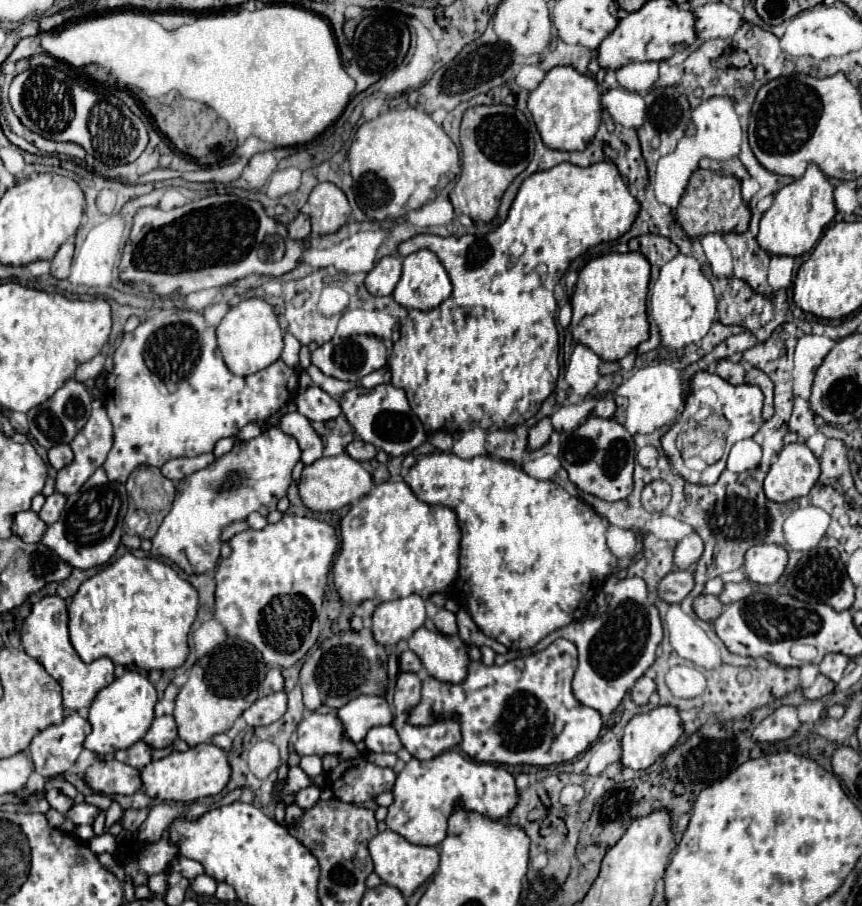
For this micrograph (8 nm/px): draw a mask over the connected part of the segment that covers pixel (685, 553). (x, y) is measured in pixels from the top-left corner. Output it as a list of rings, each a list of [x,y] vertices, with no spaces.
[[[691,531],[683,541],[677,543],[677,549],[675,549],[675,565],[677,569],[687,569],[691,563],[699,561],[703,553],[703,539]]]

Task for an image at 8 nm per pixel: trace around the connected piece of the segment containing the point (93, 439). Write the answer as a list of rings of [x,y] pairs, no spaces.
[[[95,399],[93,401],[93,413],[91,413],[87,425],[71,441],[71,449],[73,449],[75,457],[73,457],[73,461],[69,465],[65,465],[57,473],[55,489],[59,493],[63,493],[63,495],[71,495],[71,493],[79,491],[81,485],[103,465],[103,461],[107,459],[107,453],[111,451],[111,445],[113,445],[113,427],[111,427],[111,421],[107,417],[107,409],[105,409],[105,405],[103,405],[101,399]]]

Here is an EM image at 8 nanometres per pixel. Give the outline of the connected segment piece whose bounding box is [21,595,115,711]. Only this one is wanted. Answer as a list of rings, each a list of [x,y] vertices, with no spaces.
[[[53,595],[53,597],[43,597],[39,603],[33,605],[31,615],[25,619],[21,627],[21,643],[23,649],[29,657],[37,659],[45,671],[59,681],[63,689],[63,707],[77,711],[81,707],[89,707],[93,697],[97,695],[99,689],[109,685],[113,677],[113,661],[111,659],[97,659],[95,663],[83,663],[77,651],[73,649],[69,641],[69,631],[67,631],[67,603]]]

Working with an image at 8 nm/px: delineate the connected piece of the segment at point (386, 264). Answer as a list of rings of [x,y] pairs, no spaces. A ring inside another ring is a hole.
[[[395,255],[383,257],[367,273],[365,287],[371,295],[391,295],[401,277],[401,259]]]

